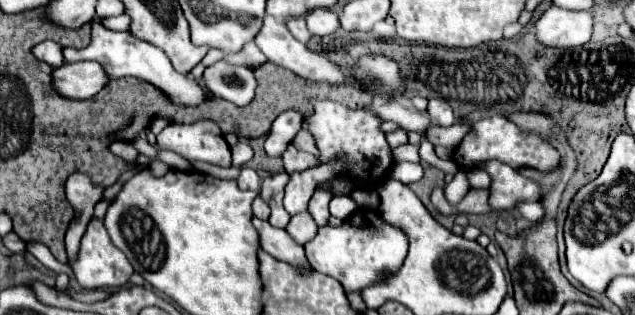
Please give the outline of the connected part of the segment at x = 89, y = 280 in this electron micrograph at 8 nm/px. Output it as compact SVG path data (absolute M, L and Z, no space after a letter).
M101 220L89 222L89 226L87 226L83 238L81 238L81 250L77 254L77 262L71 264L71 268L73 268L75 280L85 290L91 290L91 288L121 288L129 282L129 276L133 274L133 266L123 256L123 252L111 244L109 234L107 234Z

